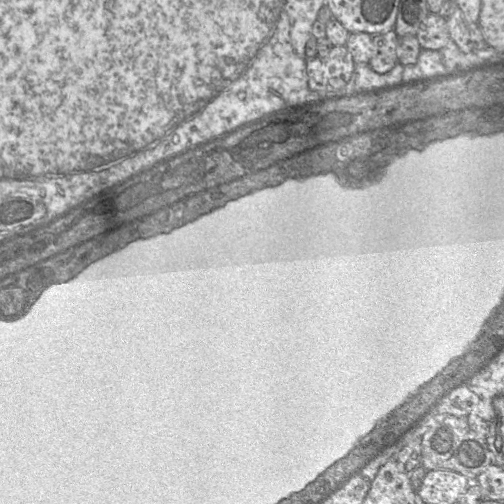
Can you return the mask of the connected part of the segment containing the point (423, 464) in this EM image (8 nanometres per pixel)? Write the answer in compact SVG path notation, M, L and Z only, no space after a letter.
M452 415L437 416L429 421L428 430L419 424L413 433L409 433L407 445L393 456L405 471L410 472L419 468L430 470L449 470L460 473L475 481L477 477L489 466L494 465L494 455L489 450L486 438L479 437L468 425L467 417L455 417Z

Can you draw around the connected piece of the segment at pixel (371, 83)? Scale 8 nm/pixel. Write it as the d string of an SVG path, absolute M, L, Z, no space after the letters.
M355 63L354 72L346 86L341 90L330 91L330 97L360 94L401 85L403 66L396 64L389 72L379 74L369 64Z

